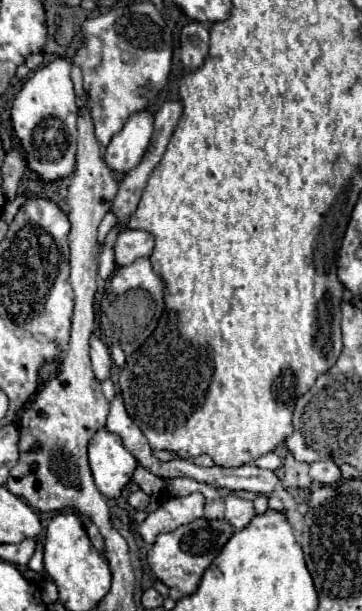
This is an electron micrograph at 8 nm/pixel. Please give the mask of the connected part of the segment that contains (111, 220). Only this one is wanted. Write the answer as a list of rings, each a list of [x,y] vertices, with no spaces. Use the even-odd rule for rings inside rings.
[[[108,212],[108,214],[102,218],[100,228],[98,228],[98,240],[100,240],[100,242],[104,242],[104,238],[106,238],[108,230],[110,230],[116,222],[118,222],[118,218],[116,218],[116,214],[114,214],[114,212]]]

